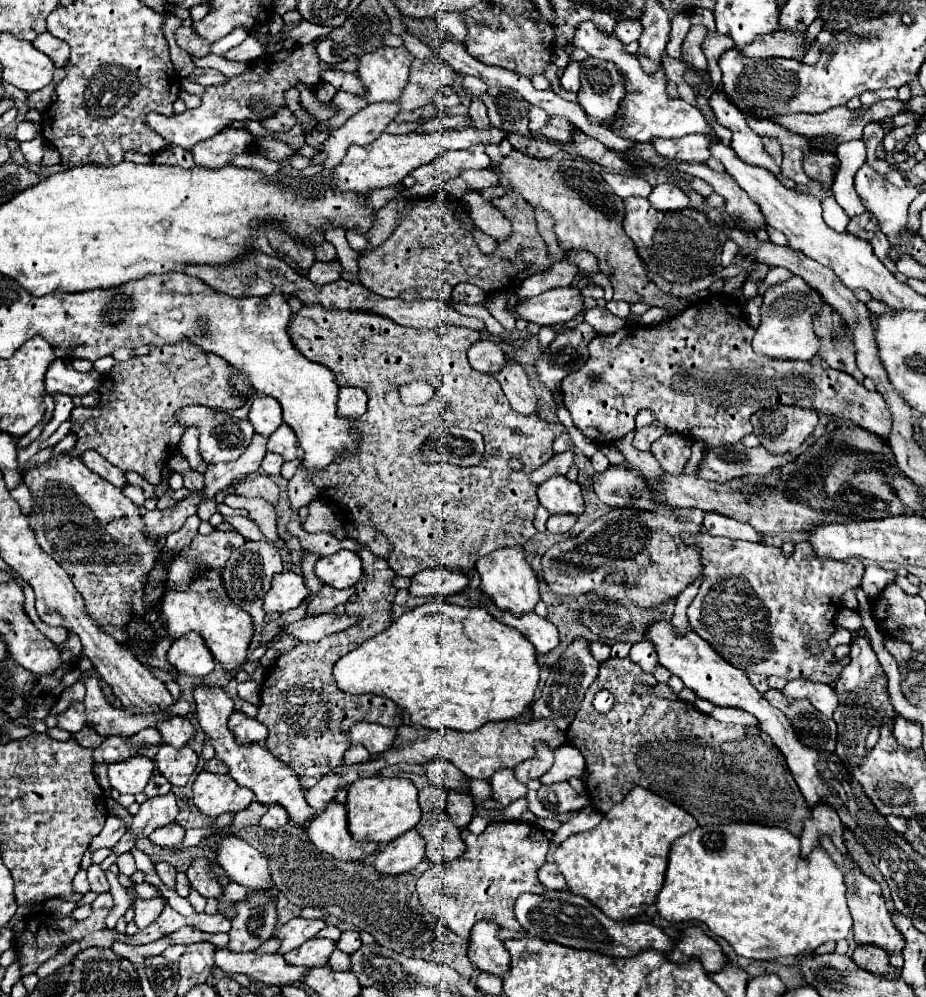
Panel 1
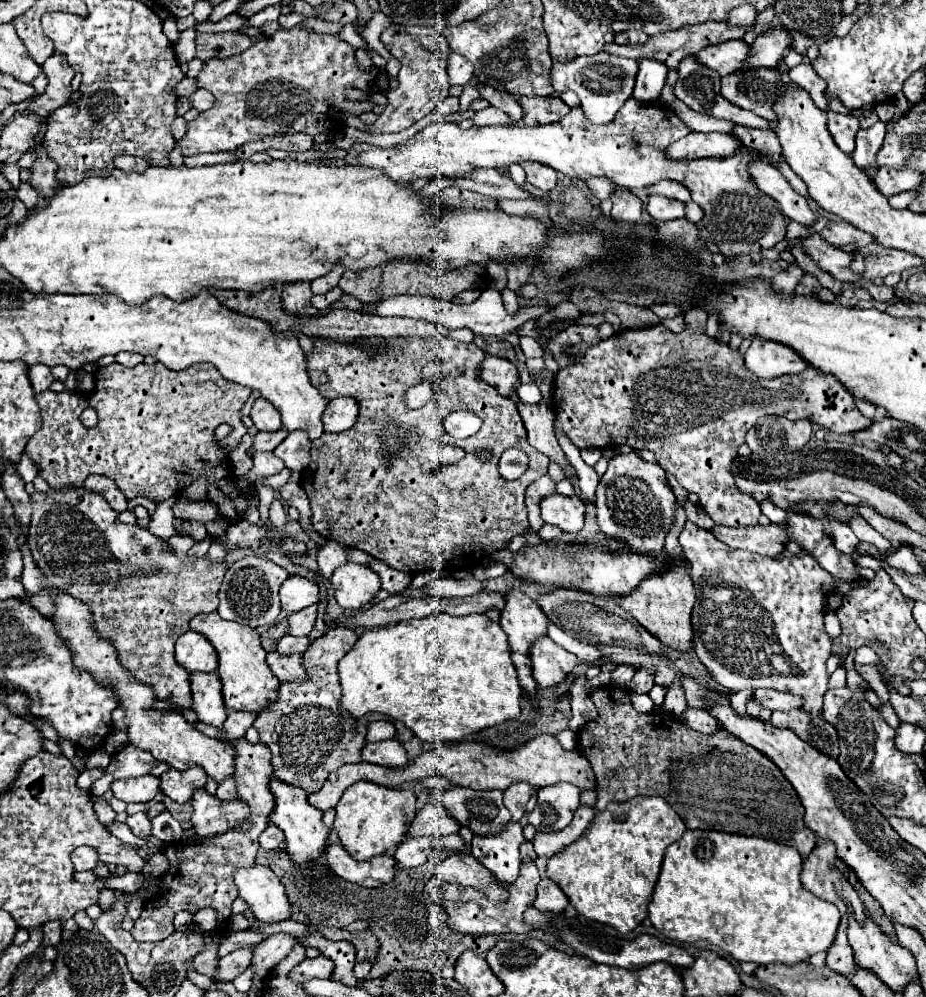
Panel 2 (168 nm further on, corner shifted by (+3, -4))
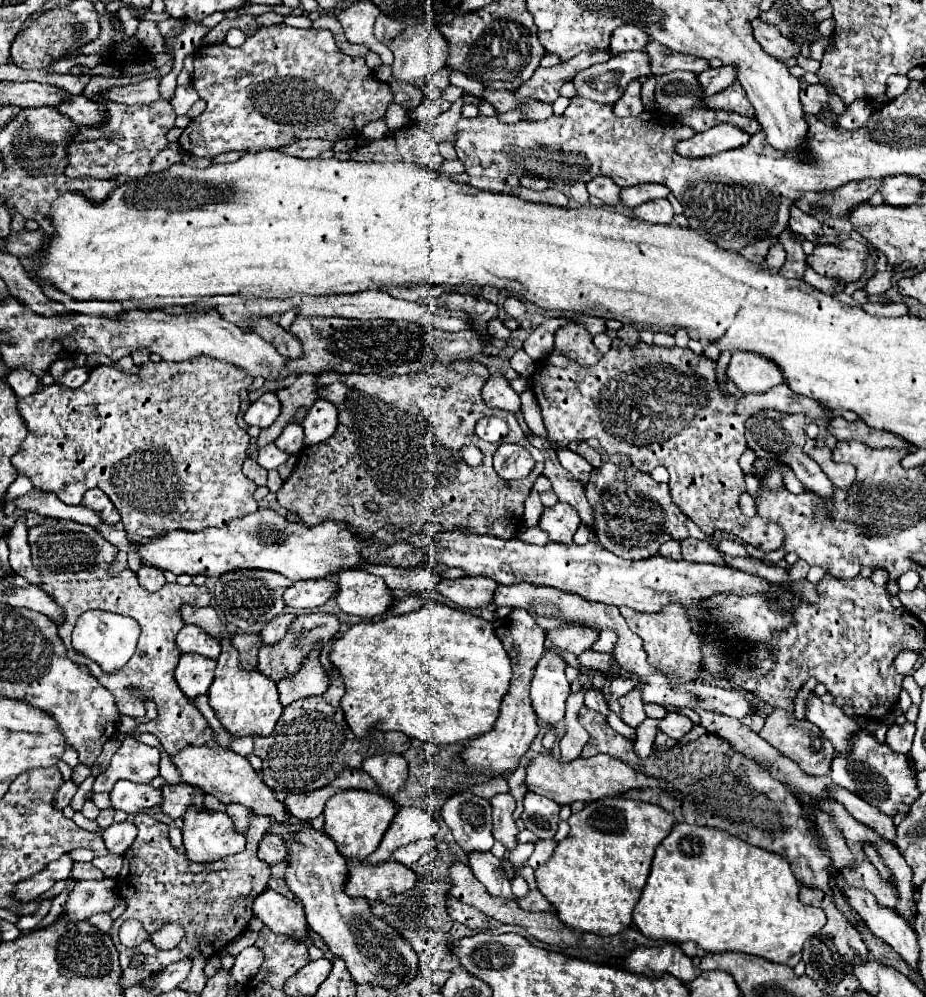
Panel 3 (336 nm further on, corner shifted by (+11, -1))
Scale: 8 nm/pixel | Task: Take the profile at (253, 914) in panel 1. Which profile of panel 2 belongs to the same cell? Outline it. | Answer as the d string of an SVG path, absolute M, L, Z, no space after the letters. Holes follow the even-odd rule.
M239 947L233 953L219 959L219 975L215 979L219 981L233 981L239 973L243 973L251 963L253 947Z

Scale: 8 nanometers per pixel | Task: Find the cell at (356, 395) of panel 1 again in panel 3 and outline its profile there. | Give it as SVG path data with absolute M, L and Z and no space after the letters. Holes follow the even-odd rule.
M319 398L307 412L305 420L303 420L303 428L305 428L305 446L313 446L319 444L327 438L331 438L337 430L337 408Z

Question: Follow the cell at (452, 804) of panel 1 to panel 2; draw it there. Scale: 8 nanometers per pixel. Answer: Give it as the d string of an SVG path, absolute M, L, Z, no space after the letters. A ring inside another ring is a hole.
M423 807L417 817L411 823L411 829L407 835L411 837L443 837L451 833L459 833L461 825L459 821L453 821L453 817L443 807Z

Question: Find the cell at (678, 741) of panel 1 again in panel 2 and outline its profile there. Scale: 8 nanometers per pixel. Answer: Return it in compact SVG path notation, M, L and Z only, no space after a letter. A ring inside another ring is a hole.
M615 683L591 691L591 701L599 711L599 717L587 721L577 731L575 749L587 757L595 771L597 811L615 801L629 801L635 795L657 795L663 797L675 809L675 813L679 813L687 829L715 829L725 833L757 835L795 847L803 859L811 853L817 837L803 823L803 805L795 789L777 769L777 765L755 747L749 747L745 741L731 737L731 733L725 729L713 735L695 733L695 729L687 729L683 721L669 715L667 711L637 713L631 705L631 691Z

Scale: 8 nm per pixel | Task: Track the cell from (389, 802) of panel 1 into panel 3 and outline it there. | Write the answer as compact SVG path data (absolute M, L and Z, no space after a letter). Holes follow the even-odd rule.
M341 790L325 804L323 832L335 842L335 846L343 858L363 862L371 852L377 850L377 846L379 846L383 834L387 832L397 810L399 808L393 804L393 800L387 800L385 796L379 796L377 792Z

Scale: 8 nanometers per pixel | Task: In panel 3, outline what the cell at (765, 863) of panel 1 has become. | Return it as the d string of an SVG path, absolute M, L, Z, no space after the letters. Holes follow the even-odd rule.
M675 824L671 834L655 850L651 874L633 910L633 922L651 940L693 940L705 952L745 952L785 964L793 954L801 952L805 940L821 930L825 912L799 902L799 882L783 856L751 846L721 830Z

